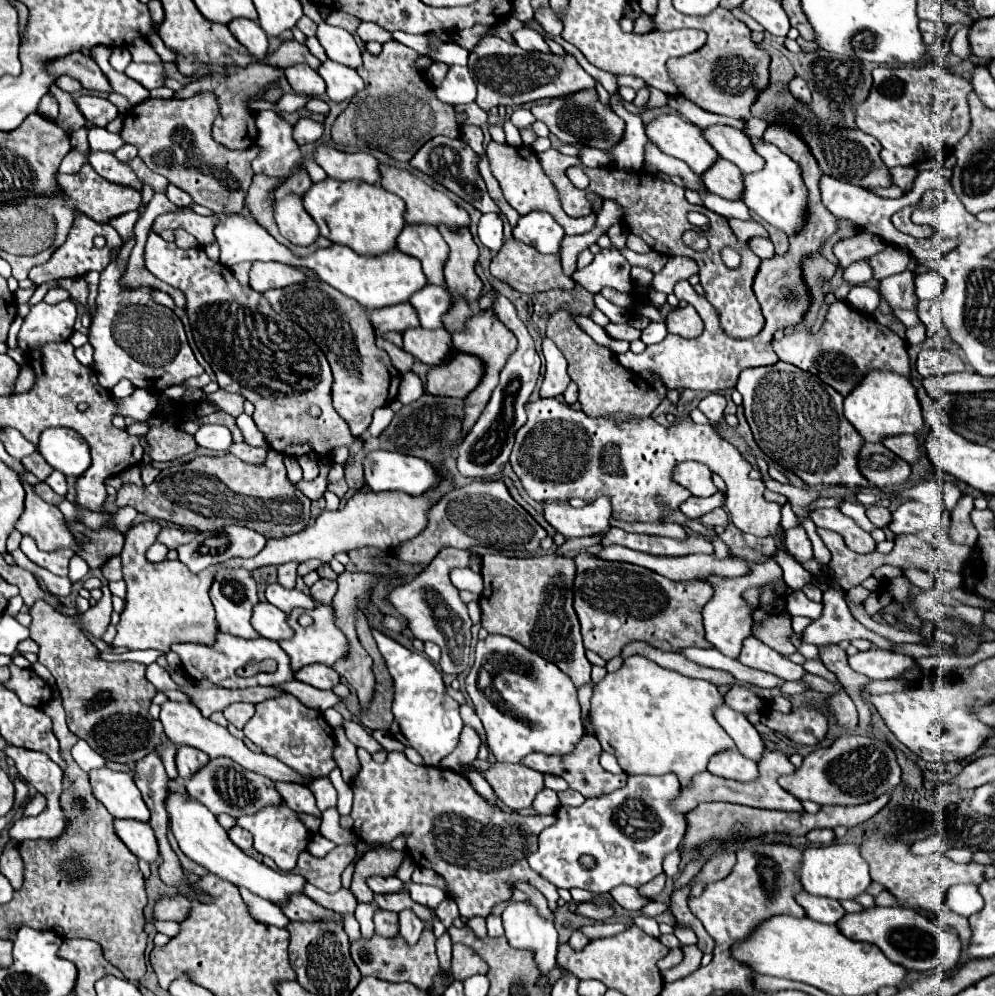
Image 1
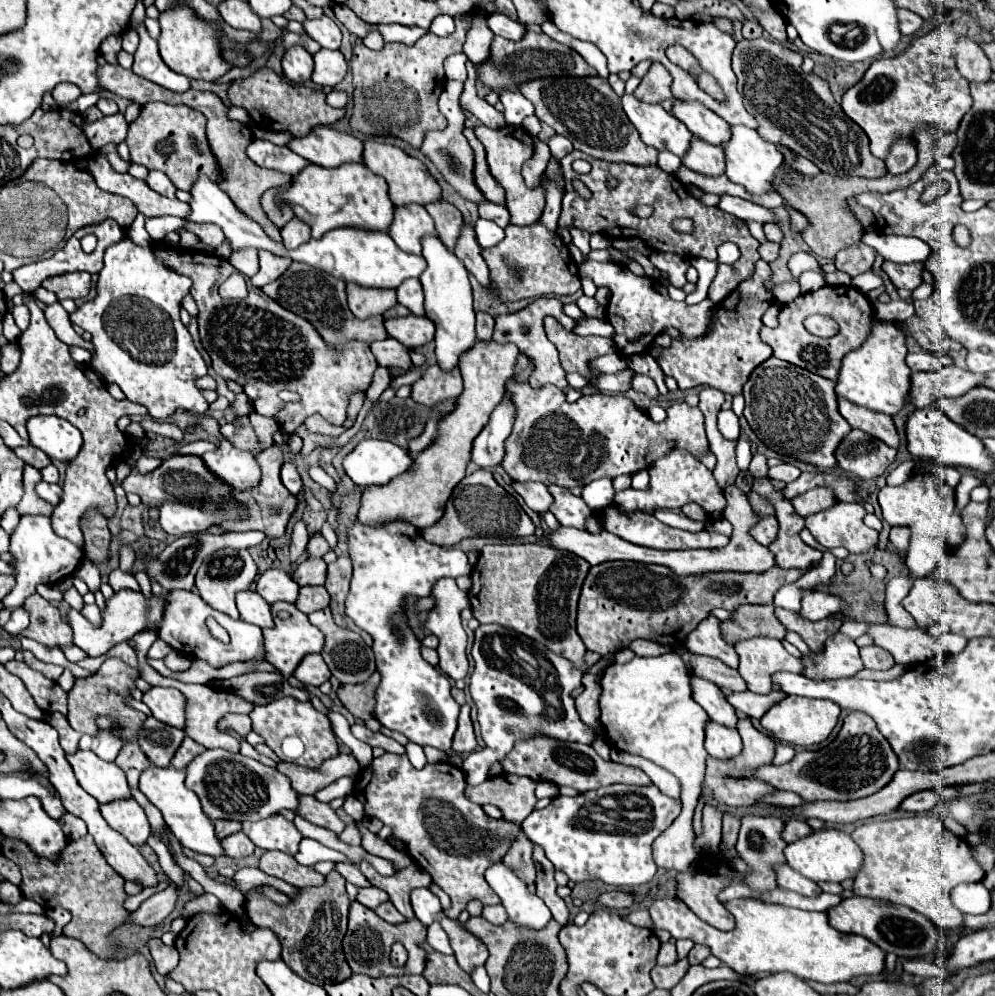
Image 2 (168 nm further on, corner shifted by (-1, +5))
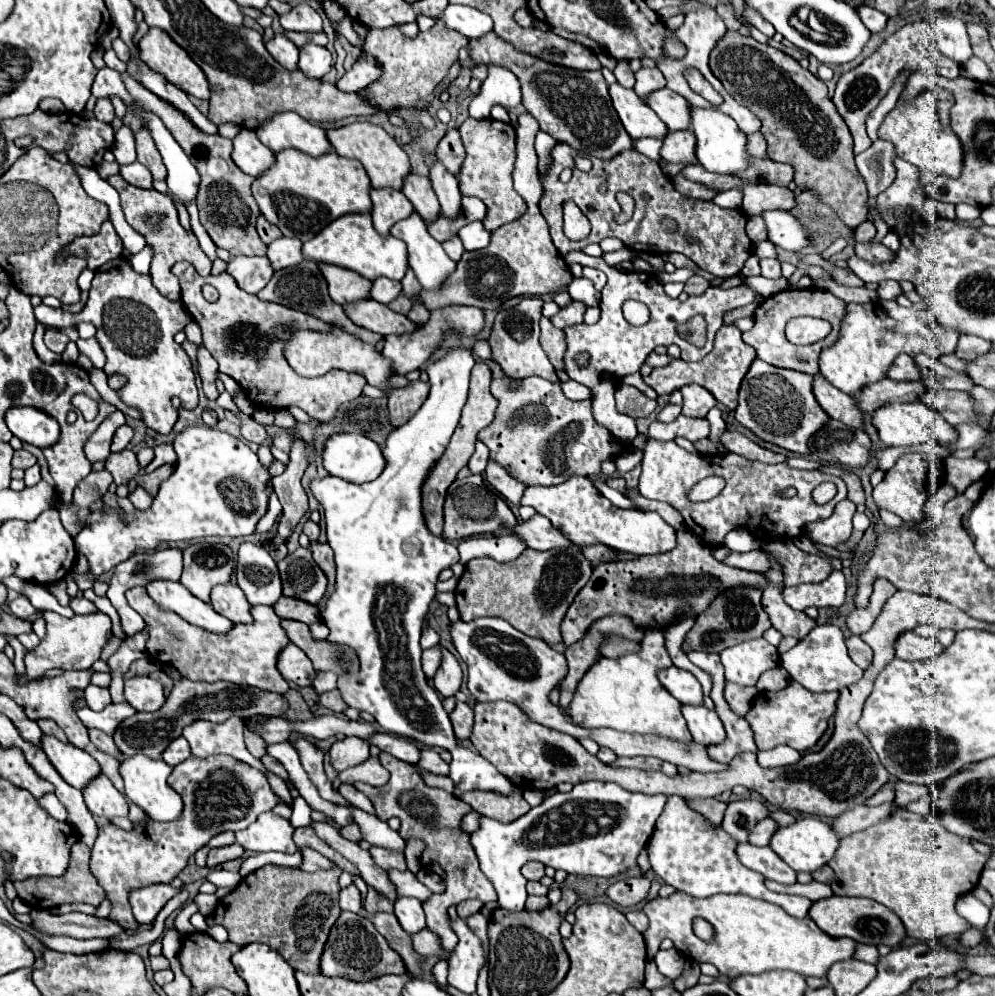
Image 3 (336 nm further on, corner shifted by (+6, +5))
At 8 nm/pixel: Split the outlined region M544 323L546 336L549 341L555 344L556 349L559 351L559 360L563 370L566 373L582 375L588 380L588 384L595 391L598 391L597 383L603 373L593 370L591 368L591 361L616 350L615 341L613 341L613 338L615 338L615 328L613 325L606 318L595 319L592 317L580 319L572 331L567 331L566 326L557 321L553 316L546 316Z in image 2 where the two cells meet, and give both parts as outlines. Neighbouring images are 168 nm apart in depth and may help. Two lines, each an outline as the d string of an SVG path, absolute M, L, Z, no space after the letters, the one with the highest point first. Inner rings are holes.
M546 316L544 323L546 336L559 351L563 370L566 373L582 375L588 380L588 384L598 391L597 383L603 373L593 370L591 361L616 350L613 338L582 336L567 331L566 326L553 316Z
M586 317L580 319L572 331L582 336L615 338L615 328L606 318L595 319L592 317Z

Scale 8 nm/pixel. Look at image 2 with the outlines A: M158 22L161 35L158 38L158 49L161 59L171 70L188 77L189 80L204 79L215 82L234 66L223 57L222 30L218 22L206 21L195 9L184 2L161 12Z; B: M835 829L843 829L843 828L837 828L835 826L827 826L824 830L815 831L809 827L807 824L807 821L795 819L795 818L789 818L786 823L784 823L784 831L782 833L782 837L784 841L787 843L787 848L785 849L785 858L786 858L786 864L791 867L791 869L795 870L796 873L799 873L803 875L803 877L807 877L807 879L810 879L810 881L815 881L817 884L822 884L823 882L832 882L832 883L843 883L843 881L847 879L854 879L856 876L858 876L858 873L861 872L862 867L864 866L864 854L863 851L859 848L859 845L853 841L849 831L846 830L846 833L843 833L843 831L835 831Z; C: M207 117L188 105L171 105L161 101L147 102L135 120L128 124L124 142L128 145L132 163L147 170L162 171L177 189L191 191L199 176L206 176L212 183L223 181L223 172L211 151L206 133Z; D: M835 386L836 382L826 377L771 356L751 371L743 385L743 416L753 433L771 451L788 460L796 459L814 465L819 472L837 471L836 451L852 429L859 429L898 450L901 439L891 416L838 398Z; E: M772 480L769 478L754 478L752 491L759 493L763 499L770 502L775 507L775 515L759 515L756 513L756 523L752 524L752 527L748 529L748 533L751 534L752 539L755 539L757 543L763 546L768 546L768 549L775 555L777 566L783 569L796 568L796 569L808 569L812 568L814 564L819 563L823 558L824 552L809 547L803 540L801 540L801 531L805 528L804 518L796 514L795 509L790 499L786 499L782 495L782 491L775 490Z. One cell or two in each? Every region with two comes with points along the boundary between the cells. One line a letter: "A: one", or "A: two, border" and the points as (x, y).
A: one
B: two, border (814, 830), (806, 836), (787, 844)
C: one
D: two, border (838, 398), (838, 412), (852, 428)
E: two, border (775, 515), (778, 525), (776, 536), (767, 545)

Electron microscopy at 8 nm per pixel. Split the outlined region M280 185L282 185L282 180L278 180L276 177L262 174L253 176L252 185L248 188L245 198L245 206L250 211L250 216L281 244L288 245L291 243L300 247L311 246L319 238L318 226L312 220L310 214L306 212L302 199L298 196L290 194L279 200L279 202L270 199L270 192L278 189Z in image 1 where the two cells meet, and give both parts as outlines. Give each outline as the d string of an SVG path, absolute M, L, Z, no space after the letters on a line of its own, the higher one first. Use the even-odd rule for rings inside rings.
M255 174L246 194L245 206L259 226L269 232L277 242L288 245L274 220L275 201L270 199L270 192L278 189L280 185L282 185L282 180L276 177Z
M294 194L275 202L274 220L287 243L311 246L319 238L319 228L306 212L302 199Z

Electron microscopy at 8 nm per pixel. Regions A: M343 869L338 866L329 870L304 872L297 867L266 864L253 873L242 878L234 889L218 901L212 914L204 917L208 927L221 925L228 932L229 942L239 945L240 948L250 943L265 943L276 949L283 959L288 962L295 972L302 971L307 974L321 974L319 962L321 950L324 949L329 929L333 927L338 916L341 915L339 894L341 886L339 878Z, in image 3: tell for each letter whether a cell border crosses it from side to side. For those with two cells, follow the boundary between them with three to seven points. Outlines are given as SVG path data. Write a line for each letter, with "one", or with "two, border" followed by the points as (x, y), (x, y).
A: one

